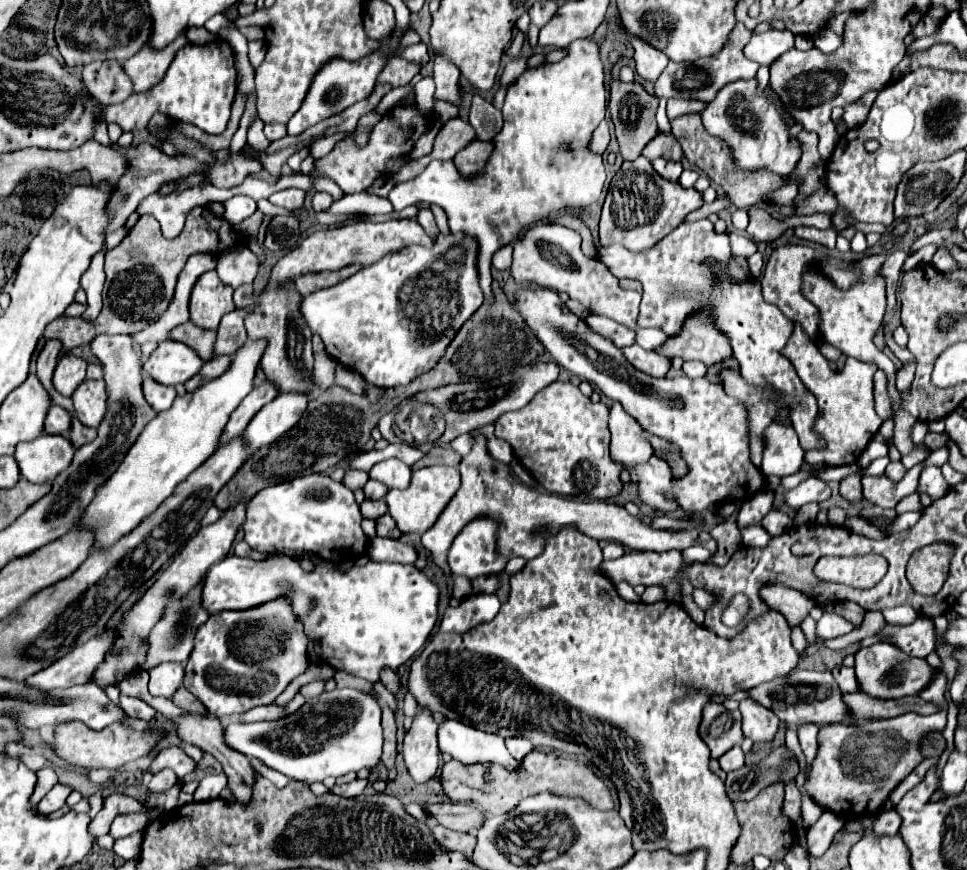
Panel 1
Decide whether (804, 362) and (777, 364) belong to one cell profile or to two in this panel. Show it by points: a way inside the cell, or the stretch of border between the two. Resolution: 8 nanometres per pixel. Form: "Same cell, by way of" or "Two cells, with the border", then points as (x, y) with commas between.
Two cells, with the border (793, 323), (792, 335), (783, 353), (796, 369), (802, 384), (816, 397), (818, 411), (816, 423), (813, 425), (812, 430), (821, 440)

